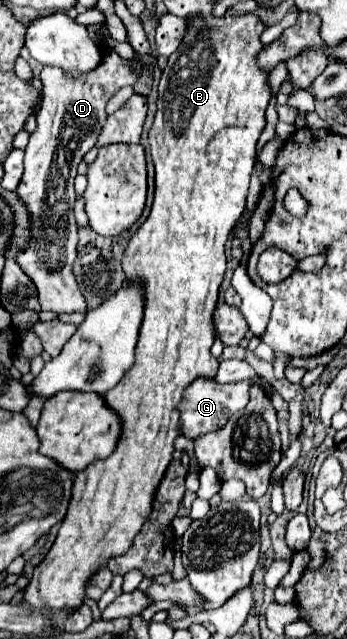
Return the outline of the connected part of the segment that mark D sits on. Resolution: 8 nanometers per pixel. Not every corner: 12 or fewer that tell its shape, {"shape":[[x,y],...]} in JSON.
{"shape":[[44,67],[16,193],[32,243],[16,255],[42,311],[86,313],[72,275],[74,177],[106,103],[142,73]]}

